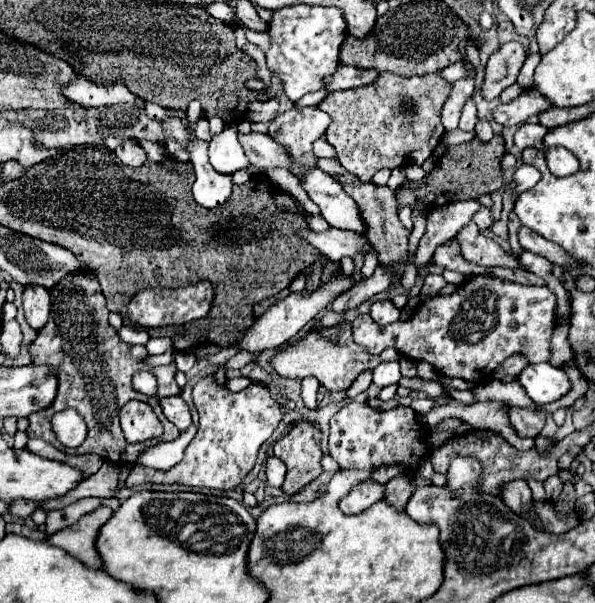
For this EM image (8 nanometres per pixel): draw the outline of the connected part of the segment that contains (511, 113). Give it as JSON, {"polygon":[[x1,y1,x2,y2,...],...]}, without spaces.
{"polygon":[[527,88,515,100,511,100,507,104,501,102,493,110,493,118,501,126,519,126,531,114,545,112,549,108,551,108,551,102,547,102,547,98,543,98,543,94,539,94,535,88]]}

